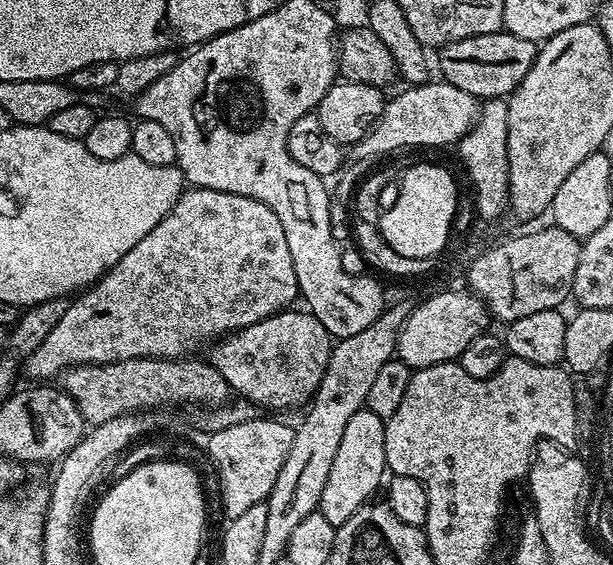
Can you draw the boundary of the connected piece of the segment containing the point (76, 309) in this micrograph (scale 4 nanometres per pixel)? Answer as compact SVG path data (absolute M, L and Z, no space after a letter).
M189 187L180 193L168 216L162 218L162 222L158 222L158 226L154 226L154 230L150 230L150 234L146 234L146 238L142 238L142 242L138 242L138 246L130 250L130 254L122 254L120 261L111 270L104 273L95 284L83 289L69 303L66 314L62 314L58 326L54 326L54 330L46 334L46 342L42 342L42 346L38 346L38 350L34 350L34 354L30 354L23 361L22 368L25 373L29 372L36 379L33 381L48 382L51 381L48 380L51 376L59 377L69 368L79 364L109 364L143 356L180 358L185 355L184 348L192 348L195 344L207 345L217 338L227 336L229 332L237 332L254 322L265 320L267 316L275 316L277 312L291 309L295 305L292 303L298 300L299 296L300 287L298 278L294 278L294 261L290 258L290 245L286 242L286 233L282 231L282 222L278 222L278 214L274 214L270 206L242 194Z

